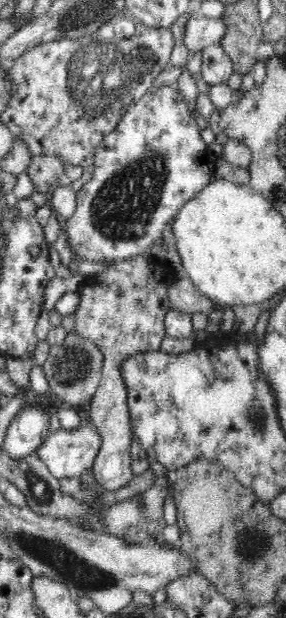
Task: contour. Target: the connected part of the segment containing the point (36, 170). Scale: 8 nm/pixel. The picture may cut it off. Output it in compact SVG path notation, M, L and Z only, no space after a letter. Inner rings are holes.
M37 155L32 157L27 175L34 185L35 191L49 193L58 184L59 177L65 173L65 162L54 155Z

